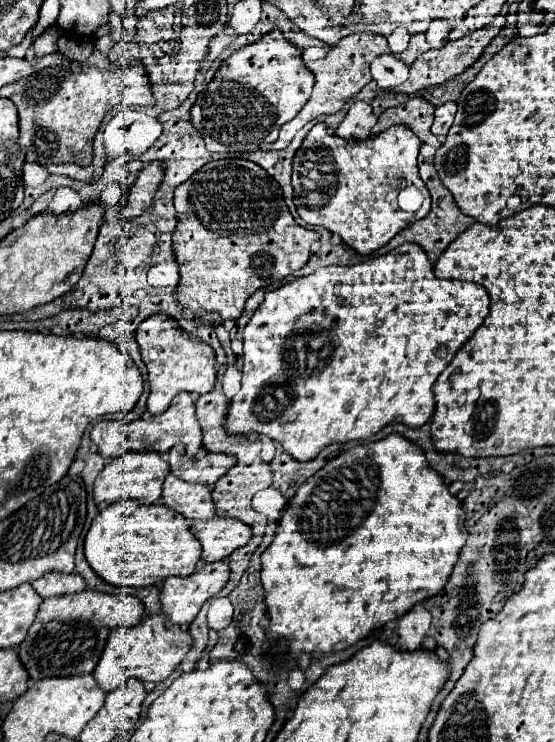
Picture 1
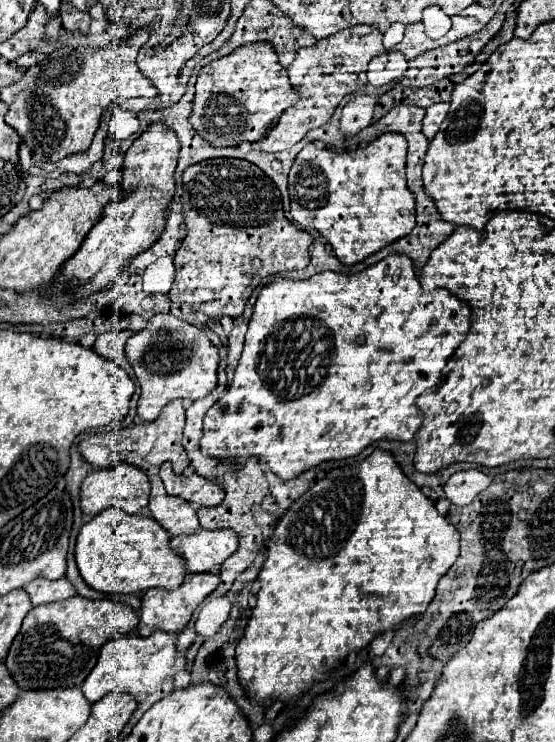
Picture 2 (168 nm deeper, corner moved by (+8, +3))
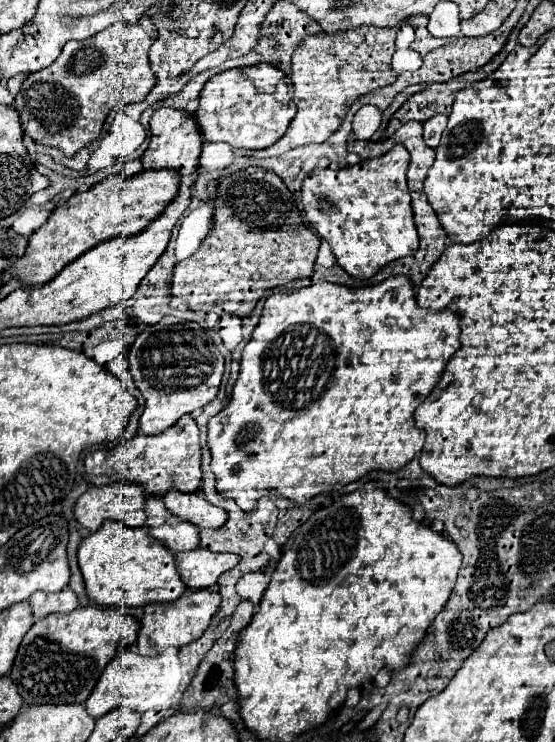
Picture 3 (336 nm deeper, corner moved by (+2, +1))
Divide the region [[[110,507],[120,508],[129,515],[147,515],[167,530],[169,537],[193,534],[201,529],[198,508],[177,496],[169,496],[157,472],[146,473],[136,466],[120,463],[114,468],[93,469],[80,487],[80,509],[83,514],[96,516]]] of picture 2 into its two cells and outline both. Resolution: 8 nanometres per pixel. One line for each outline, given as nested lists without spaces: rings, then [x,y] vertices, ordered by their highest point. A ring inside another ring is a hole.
[[[120,463],[114,468],[93,469],[80,487],[80,509],[83,514],[96,516],[110,507],[120,508],[129,515],[141,515],[146,512],[149,504],[151,484],[148,473],[126,463]]]
[[[157,472],[148,474],[151,484],[147,515],[167,530],[169,537],[193,534],[201,529],[198,508],[177,496],[169,496]]]

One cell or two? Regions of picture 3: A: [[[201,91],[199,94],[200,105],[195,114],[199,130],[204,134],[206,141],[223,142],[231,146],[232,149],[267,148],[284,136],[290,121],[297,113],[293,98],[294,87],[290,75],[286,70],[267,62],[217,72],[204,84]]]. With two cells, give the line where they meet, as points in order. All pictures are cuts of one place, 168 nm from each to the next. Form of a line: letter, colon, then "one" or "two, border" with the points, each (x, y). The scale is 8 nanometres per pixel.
A: one

